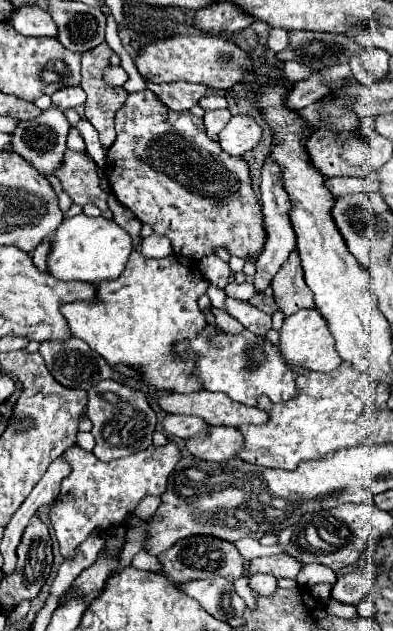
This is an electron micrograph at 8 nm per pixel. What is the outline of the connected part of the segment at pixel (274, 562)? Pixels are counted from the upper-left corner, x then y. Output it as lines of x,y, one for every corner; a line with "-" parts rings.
287,553
273,555
273,557
259,557
259,559
249,561
249,573
271,573
277,579
281,577
295,579
301,569
303,567
299,565
299,561
295,561
295,557
287,557

